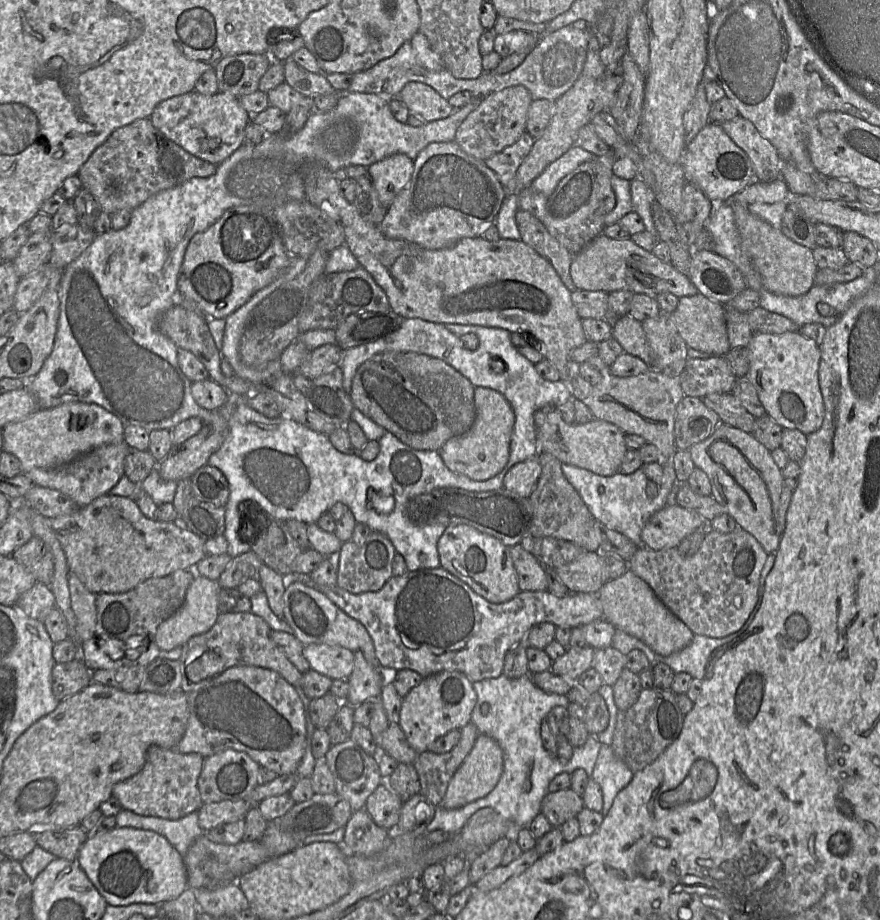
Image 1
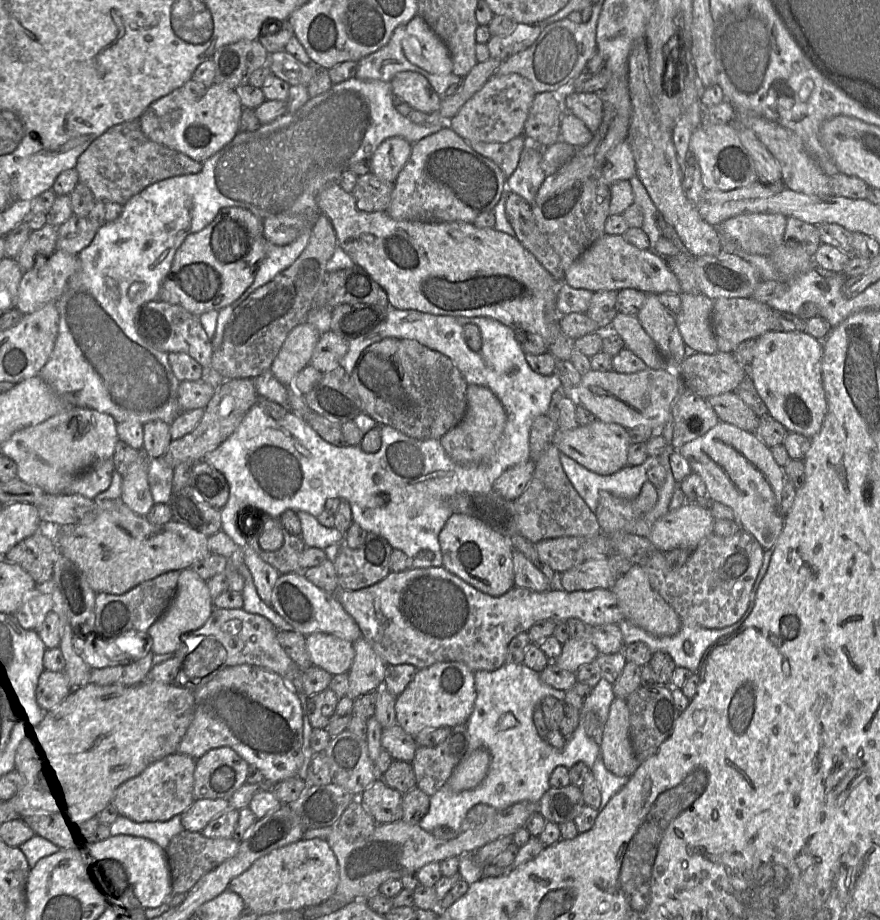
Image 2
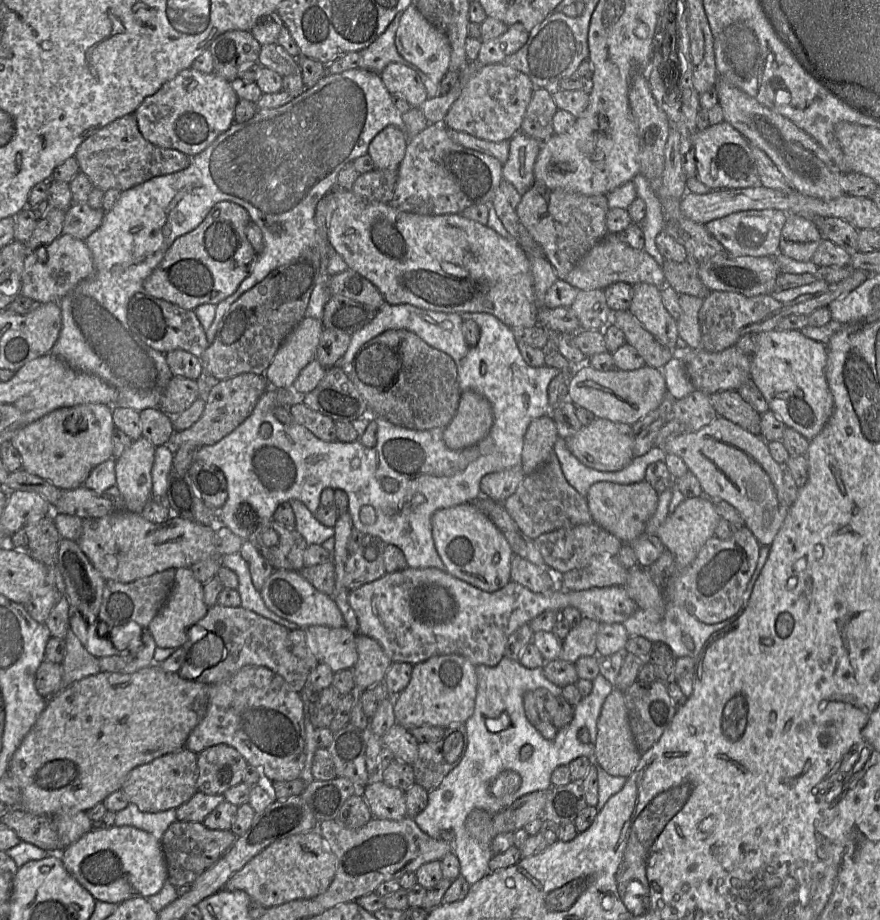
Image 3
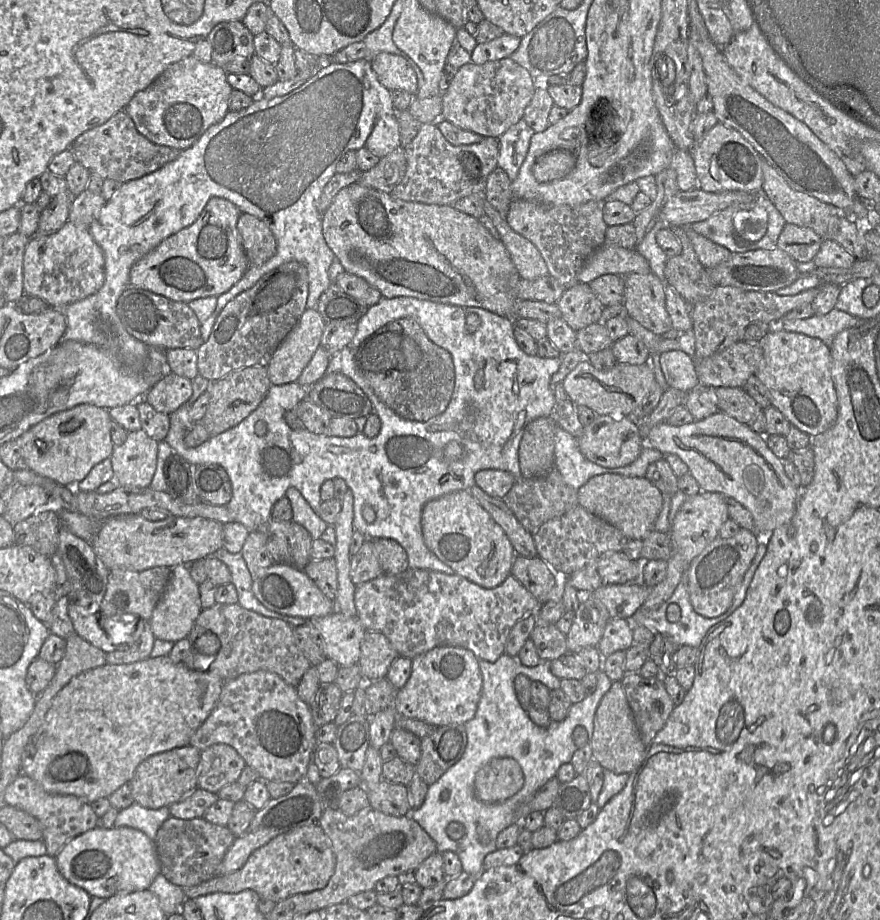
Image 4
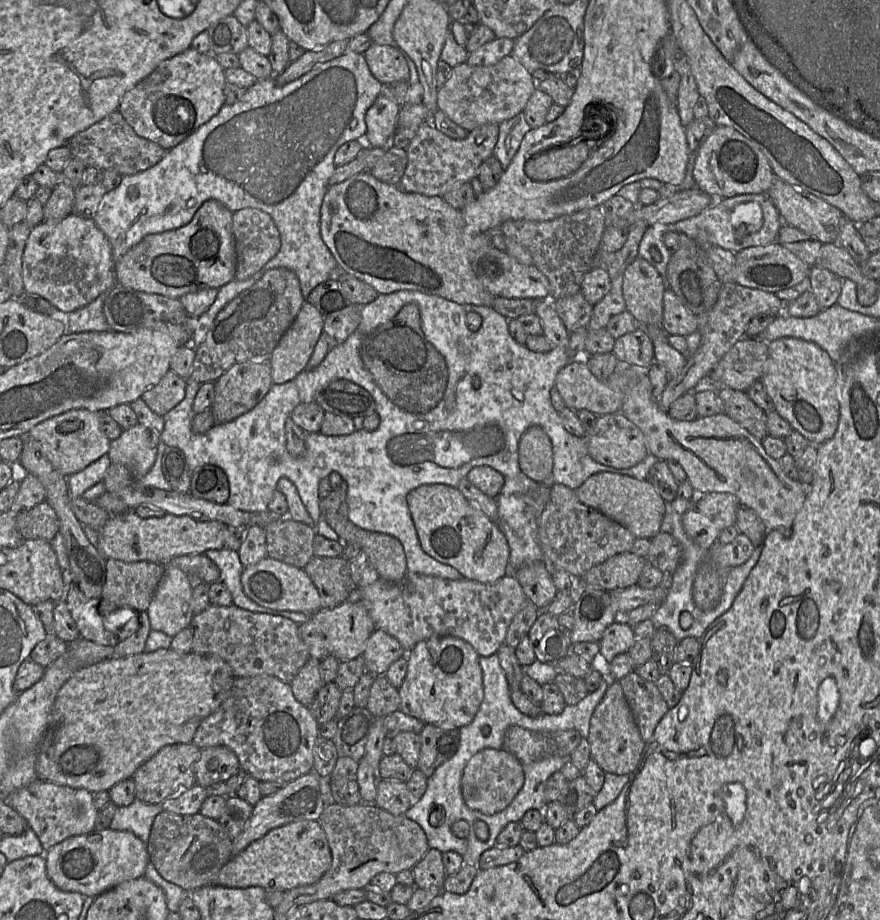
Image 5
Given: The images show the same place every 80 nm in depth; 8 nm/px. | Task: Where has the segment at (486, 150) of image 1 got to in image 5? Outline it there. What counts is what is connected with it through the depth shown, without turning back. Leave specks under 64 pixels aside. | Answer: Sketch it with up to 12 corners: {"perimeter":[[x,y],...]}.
{"perimeter":[[511,54],[461,63],[437,107],[470,132],[521,113],[535,77]]}

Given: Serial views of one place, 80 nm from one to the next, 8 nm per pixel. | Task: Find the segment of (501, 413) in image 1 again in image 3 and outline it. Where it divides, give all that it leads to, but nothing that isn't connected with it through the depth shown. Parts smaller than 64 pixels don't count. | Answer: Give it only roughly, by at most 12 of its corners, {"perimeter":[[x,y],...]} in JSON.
{"perimeter":[[463,391],[444,430],[452,450],[487,436],[493,421],[489,400]]}

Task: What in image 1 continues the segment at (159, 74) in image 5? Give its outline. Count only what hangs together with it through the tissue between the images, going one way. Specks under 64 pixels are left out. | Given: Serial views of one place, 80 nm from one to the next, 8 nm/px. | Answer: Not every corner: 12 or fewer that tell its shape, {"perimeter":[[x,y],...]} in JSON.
{"perimeter":[[194,90],[149,119],[167,139],[218,165],[244,143],[239,98]]}

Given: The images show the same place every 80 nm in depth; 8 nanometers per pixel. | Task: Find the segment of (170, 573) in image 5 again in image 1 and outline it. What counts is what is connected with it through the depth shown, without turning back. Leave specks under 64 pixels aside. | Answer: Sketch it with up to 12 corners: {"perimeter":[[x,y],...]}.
{"perimeter":[[195,575],[182,606],[157,628],[162,651],[209,631],[220,587]]}

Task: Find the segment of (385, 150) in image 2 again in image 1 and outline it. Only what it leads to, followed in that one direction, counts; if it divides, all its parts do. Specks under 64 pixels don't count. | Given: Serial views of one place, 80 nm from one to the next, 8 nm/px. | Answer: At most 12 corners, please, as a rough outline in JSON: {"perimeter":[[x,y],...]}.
{"perimeter":[[393,154],[368,167],[380,202],[389,207],[410,181],[414,163]]}

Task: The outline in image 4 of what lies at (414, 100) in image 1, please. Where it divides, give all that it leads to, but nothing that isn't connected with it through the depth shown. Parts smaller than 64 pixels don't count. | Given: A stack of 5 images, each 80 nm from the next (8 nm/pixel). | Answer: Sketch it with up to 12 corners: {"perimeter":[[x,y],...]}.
{"perimeter":[[381,52],[370,60],[379,82],[417,92],[417,77],[402,56]]}

